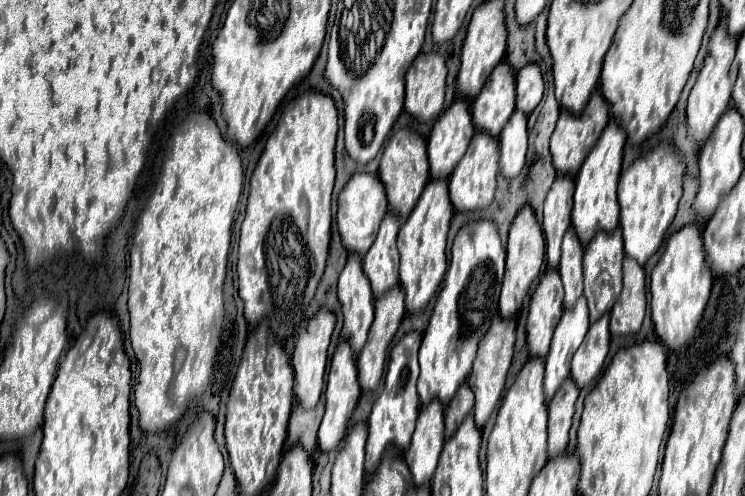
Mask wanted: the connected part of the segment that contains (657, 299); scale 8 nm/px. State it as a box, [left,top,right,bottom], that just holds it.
[650,224,712,352]

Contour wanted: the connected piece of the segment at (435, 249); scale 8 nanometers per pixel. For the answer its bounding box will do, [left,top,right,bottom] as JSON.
[398,180,452,314]

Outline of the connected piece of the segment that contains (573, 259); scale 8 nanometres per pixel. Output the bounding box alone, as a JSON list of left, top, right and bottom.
[560,228,584,308]

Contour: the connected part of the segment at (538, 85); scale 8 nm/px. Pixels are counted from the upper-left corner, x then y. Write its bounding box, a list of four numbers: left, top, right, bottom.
[516,64,544,116]

